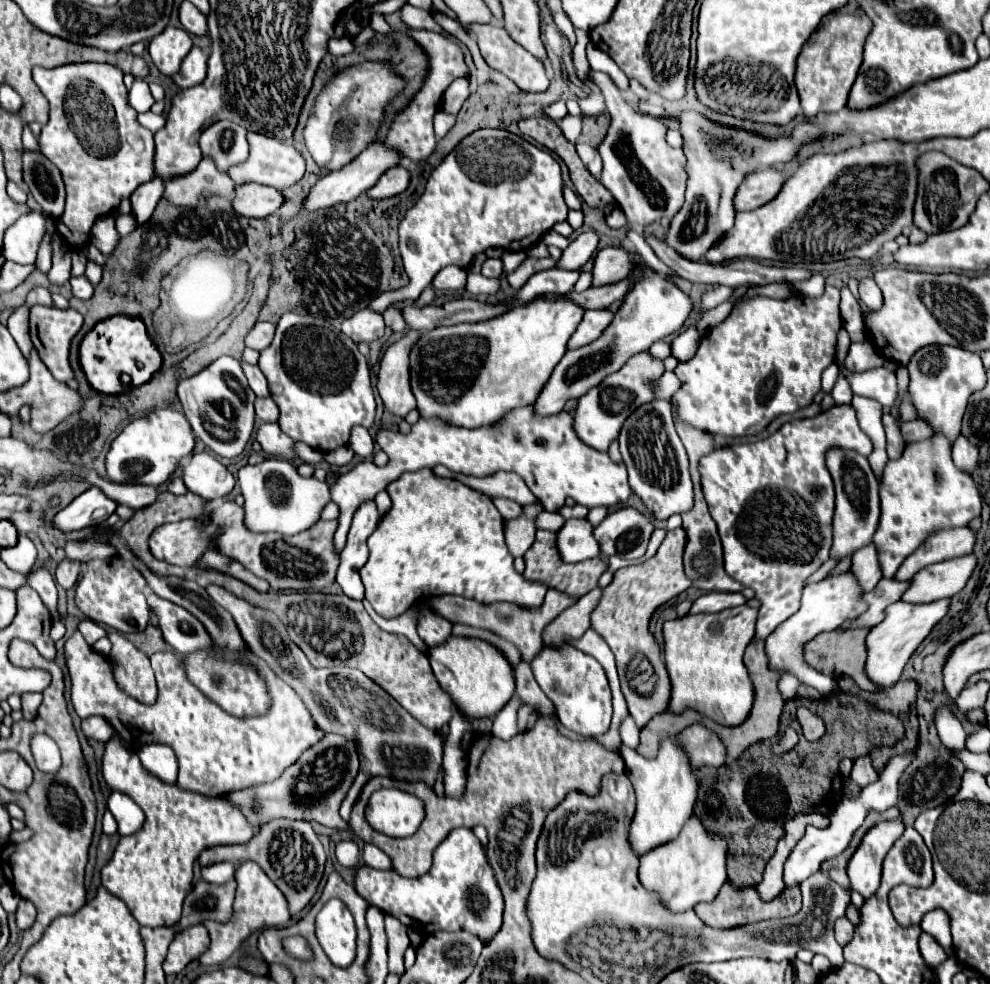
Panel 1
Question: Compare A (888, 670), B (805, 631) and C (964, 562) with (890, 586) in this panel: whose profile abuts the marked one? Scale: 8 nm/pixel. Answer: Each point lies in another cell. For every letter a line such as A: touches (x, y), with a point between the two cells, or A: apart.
A: touches (884, 613)
B: touches (857, 614)
C: touches (905, 590)

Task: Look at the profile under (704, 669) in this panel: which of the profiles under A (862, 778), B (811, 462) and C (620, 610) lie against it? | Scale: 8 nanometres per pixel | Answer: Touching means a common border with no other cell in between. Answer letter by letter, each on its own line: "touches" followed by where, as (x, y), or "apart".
A: apart
B: touches (755, 622)
C: touches (668, 678)

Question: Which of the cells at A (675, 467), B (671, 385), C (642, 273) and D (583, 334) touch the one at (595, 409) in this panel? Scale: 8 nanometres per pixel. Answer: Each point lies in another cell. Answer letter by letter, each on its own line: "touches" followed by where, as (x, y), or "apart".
A: touches (629, 414)
B: touches (650, 385)
C: touches (613, 373)
D: apart

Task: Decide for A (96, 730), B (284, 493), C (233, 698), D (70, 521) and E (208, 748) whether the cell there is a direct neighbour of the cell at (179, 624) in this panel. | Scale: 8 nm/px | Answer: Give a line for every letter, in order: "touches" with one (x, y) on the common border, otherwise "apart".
A: apart
B: apart
C: touches (197, 651)
D: apart
E: touches (176, 651)

